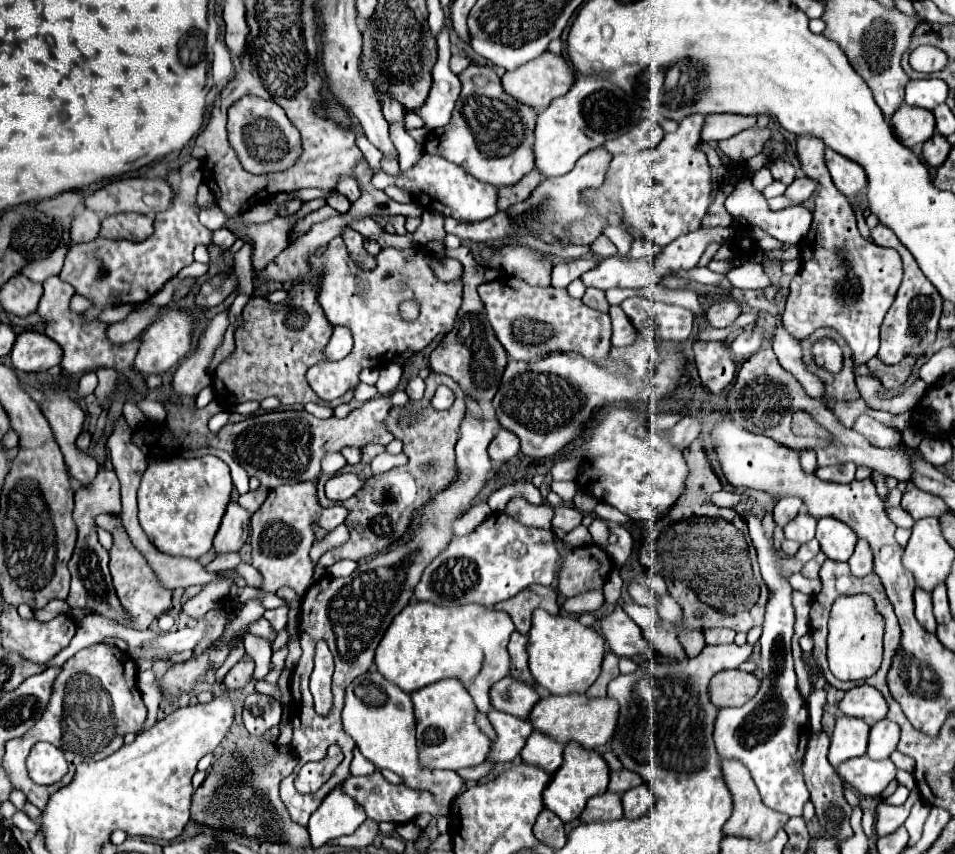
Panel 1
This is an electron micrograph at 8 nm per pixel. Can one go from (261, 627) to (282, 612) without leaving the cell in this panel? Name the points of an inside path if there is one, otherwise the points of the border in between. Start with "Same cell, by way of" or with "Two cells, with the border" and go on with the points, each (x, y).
Two cells, with the border (263, 618), (266, 618), (272, 624), (272, 627), (274, 628), (275, 632)

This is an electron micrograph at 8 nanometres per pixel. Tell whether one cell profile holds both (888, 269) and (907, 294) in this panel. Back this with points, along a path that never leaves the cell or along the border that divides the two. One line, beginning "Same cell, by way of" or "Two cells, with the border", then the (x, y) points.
Two cells, with the border (874, 242), (876, 245), (895, 249), (901, 255), (903, 261), (903, 279), (896, 293), (896, 298), (884, 317), (879, 334), (879, 351), (876, 356)

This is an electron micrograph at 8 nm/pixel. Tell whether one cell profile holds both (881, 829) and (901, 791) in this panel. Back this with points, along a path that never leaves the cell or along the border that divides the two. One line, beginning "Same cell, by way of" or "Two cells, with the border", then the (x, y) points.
Two cells, with the border (883, 801), (884, 803), (889, 803), (890, 805), (903, 805), (906, 802), (906, 799), (908, 799), (911, 790)

